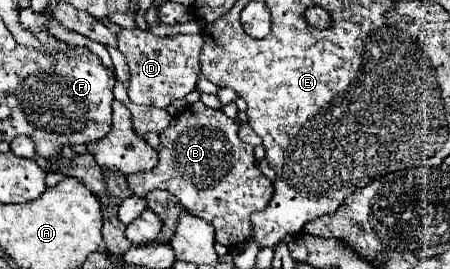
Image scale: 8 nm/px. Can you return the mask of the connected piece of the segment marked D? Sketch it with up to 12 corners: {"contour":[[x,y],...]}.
{"contour":[[123,30],[129,98],[167,108],[195,90],[203,36]]}

